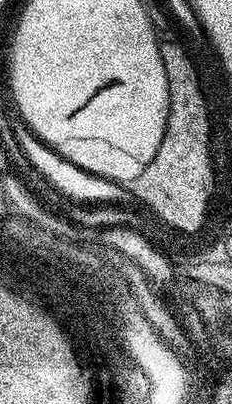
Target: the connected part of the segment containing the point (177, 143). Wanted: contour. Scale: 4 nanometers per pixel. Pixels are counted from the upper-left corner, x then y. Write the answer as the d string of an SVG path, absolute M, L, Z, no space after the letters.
M165 46L160 50L160 60L164 60L164 76L168 76L168 120L166 131L160 140L160 148L156 148L156 156L152 156L152 164L136 176L132 184L134 194L143 203L145 209L163 219L170 219L176 226L196 227L202 220L203 206L206 206L207 187L210 187L209 158L206 155L206 111L203 110L202 96L198 91L197 79L193 66L178 46Z

